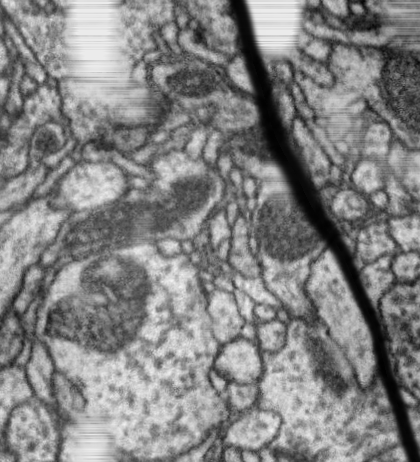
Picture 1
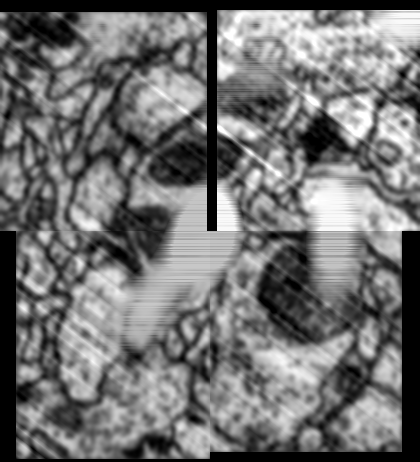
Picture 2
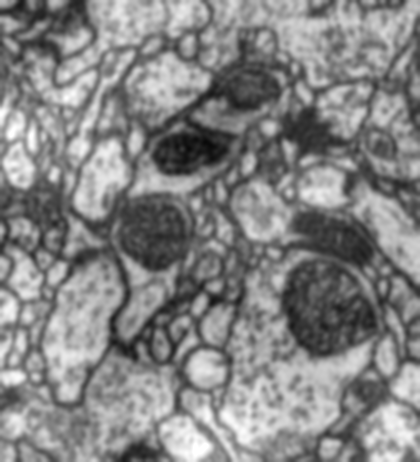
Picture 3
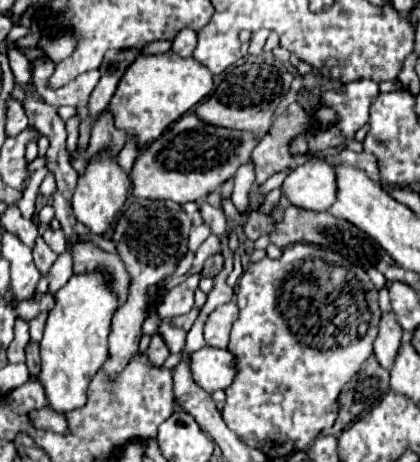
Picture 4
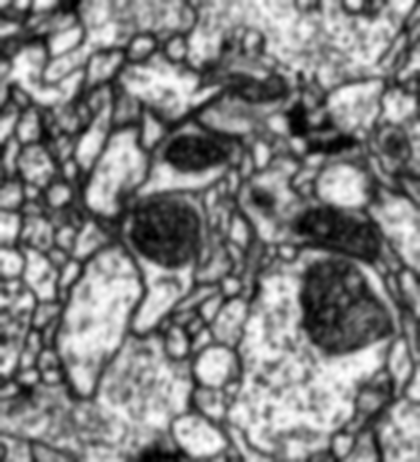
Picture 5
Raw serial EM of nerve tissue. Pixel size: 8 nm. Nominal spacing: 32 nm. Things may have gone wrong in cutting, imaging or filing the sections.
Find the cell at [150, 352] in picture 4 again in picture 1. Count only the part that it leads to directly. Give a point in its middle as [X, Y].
[271, 336]

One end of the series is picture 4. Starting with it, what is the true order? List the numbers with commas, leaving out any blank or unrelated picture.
4, 2, 3, 5, 1

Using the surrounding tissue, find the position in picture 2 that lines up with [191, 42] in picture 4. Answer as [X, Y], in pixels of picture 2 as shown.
[187, 53]

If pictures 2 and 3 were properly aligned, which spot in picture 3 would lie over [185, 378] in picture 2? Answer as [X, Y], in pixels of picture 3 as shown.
[170, 382]

